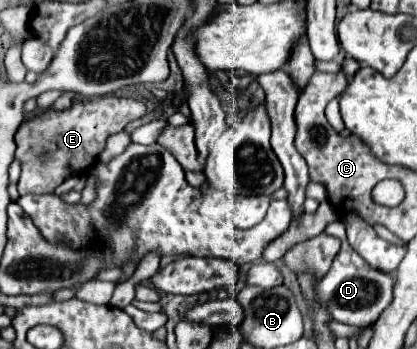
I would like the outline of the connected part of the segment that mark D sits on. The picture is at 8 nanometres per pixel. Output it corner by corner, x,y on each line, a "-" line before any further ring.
341,220
329,222
323,230
329,236
335,236
341,240
341,250
333,260
331,270
323,280
319,282
319,298
323,304
327,304
327,310
333,312
337,322
355,324
355,326
371,326
381,316
381,312
393,302
393,286
395,278
387,272
381,272
373,266
369,266
347,242
345,236
345,224

